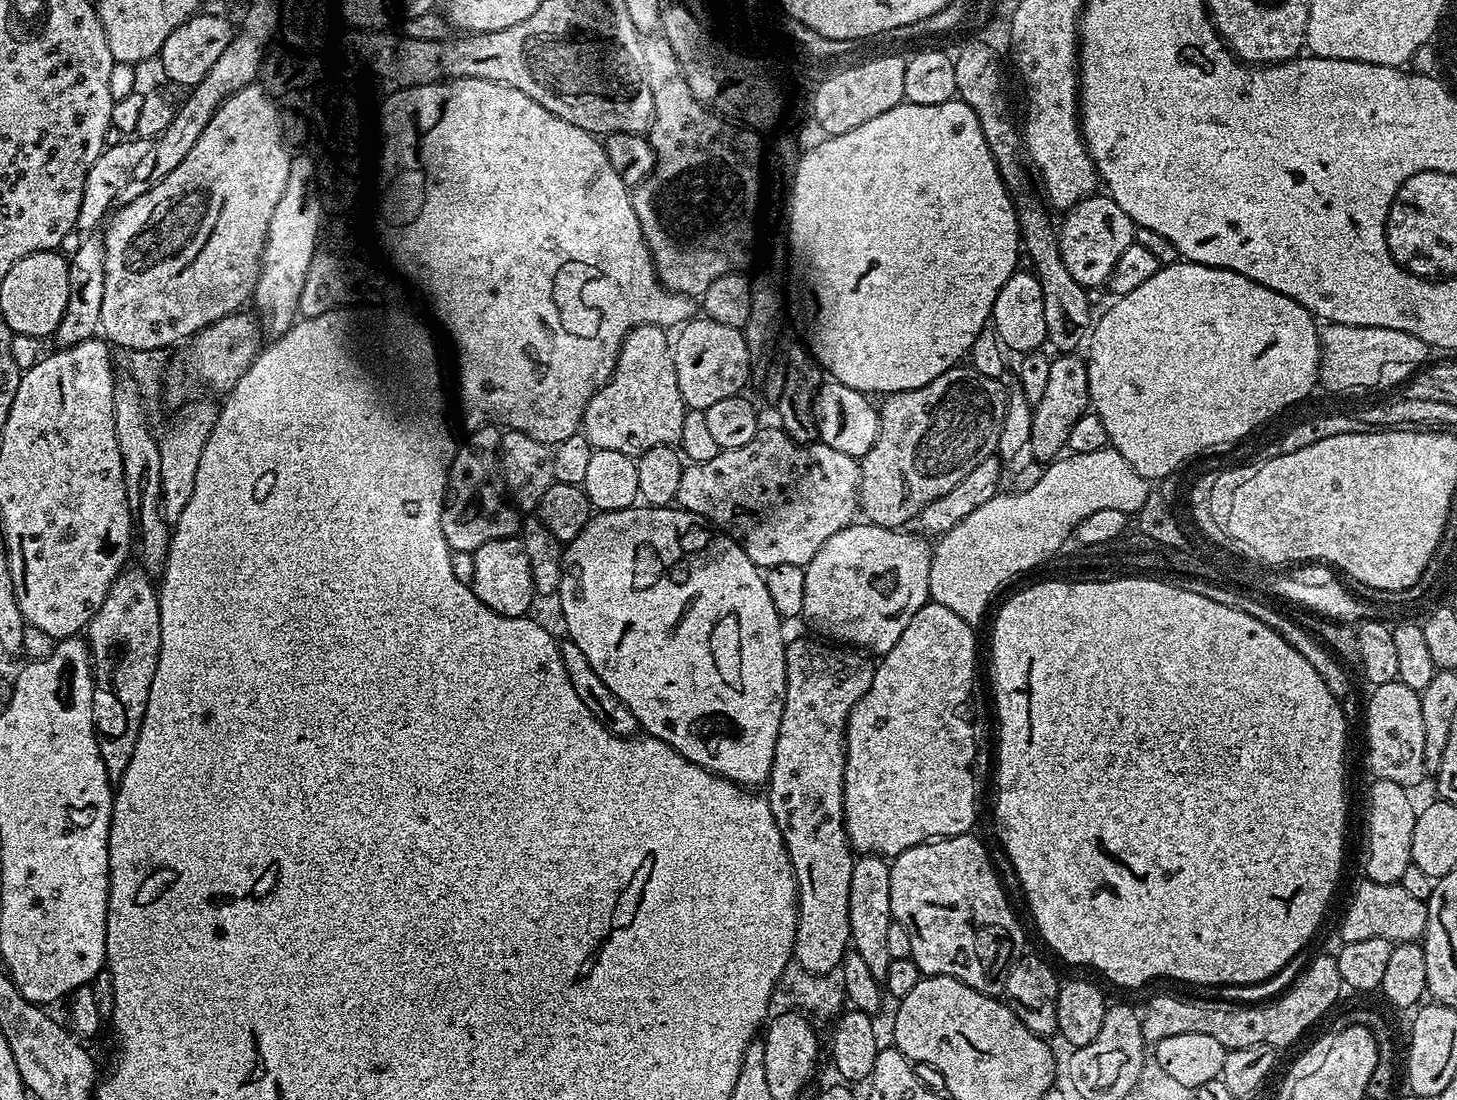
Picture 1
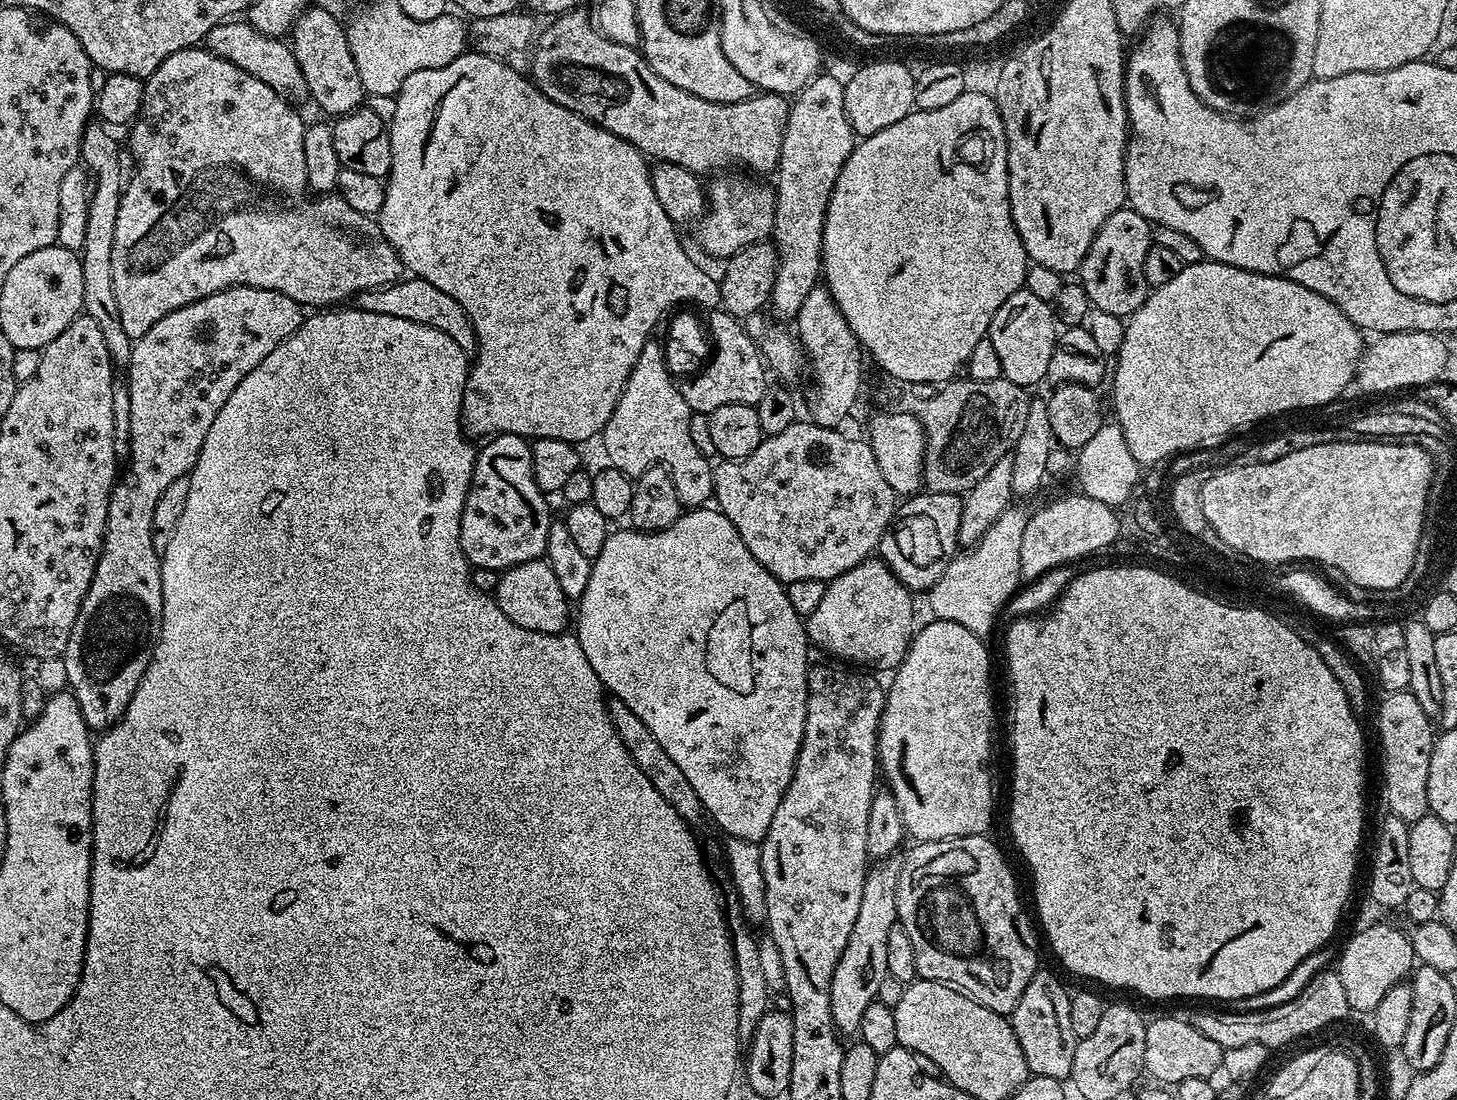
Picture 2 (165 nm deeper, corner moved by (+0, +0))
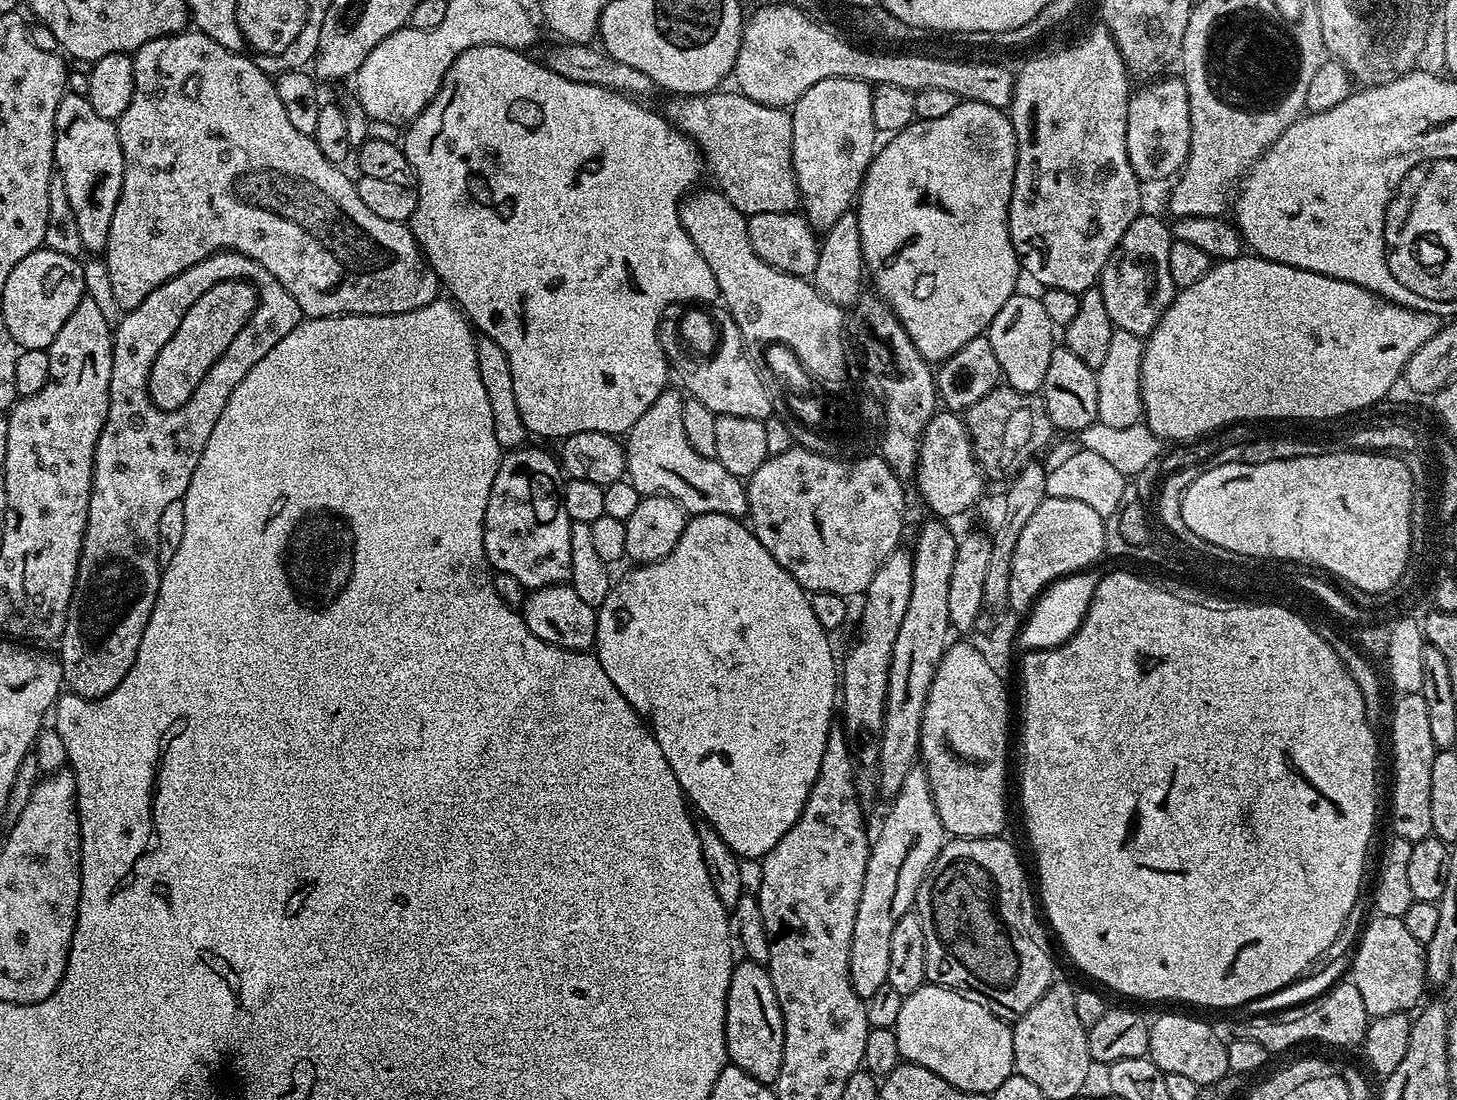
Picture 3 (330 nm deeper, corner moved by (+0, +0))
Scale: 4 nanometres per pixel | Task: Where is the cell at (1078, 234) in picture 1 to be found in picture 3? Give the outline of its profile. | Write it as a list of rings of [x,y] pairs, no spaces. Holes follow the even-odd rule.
[[[1141,214],[1126,226],[1122,242],[1112,251],[1098,281],[1100,297],[1106,302],[1106,314],[1110,314],[1110,322],[1117,329],[1147,338],[1158,326],[1164,311],[1172,305],[1178,291],[1170,278],[1172,241],[1169,225],[1156,216]]]

